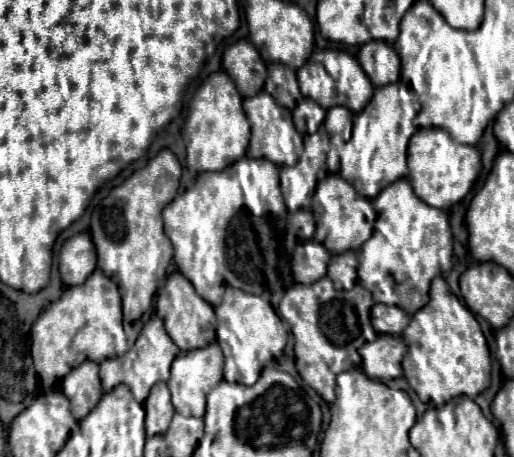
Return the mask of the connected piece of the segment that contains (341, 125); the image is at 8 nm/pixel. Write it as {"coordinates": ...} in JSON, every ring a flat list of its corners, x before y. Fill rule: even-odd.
{"coordinates":[[333,106,327,110,323,127,327,130,329,138,333,134,341,134,343,140,347,142,352,135,353,112,349,112,347,108,341,108,341,106]]}

